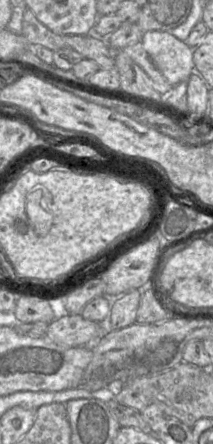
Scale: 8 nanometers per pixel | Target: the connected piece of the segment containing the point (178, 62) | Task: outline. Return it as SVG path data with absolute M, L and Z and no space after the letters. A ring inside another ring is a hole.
M169 31L144 32L142 45L165 79L175 86L194 72L193 48Z

